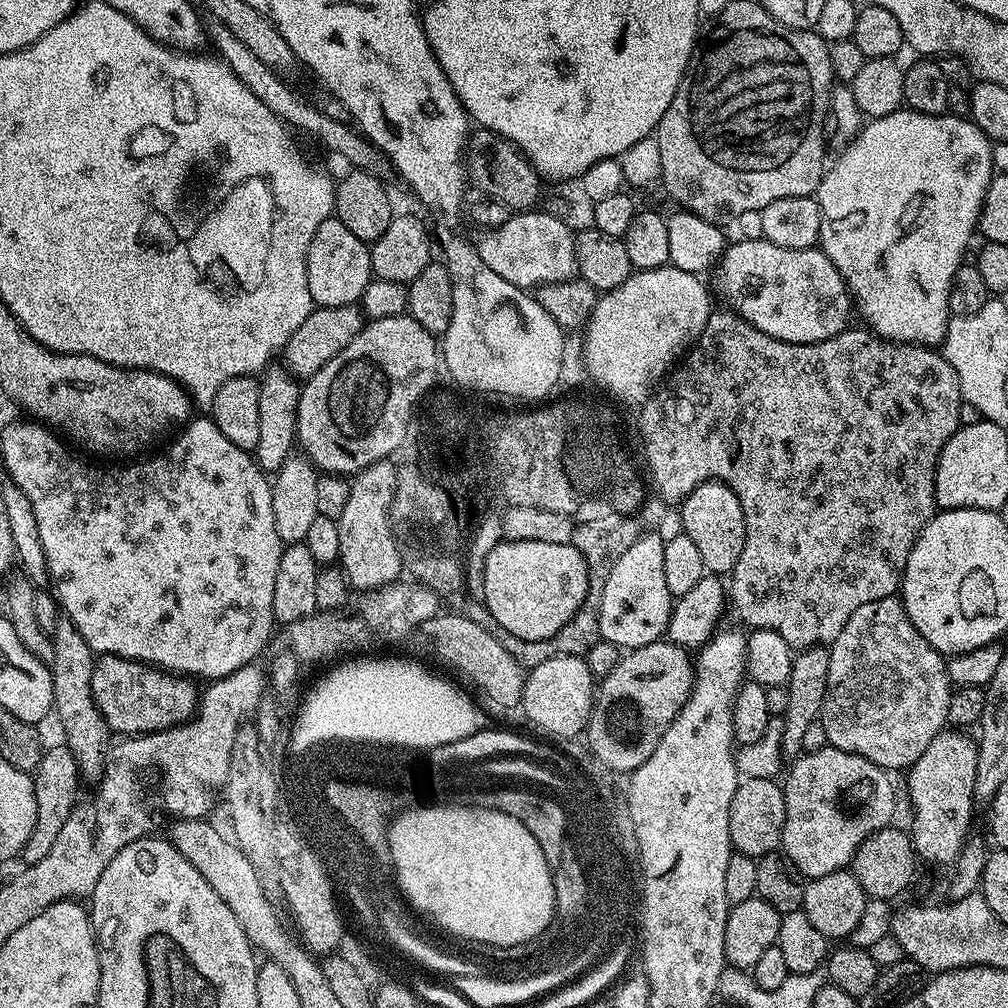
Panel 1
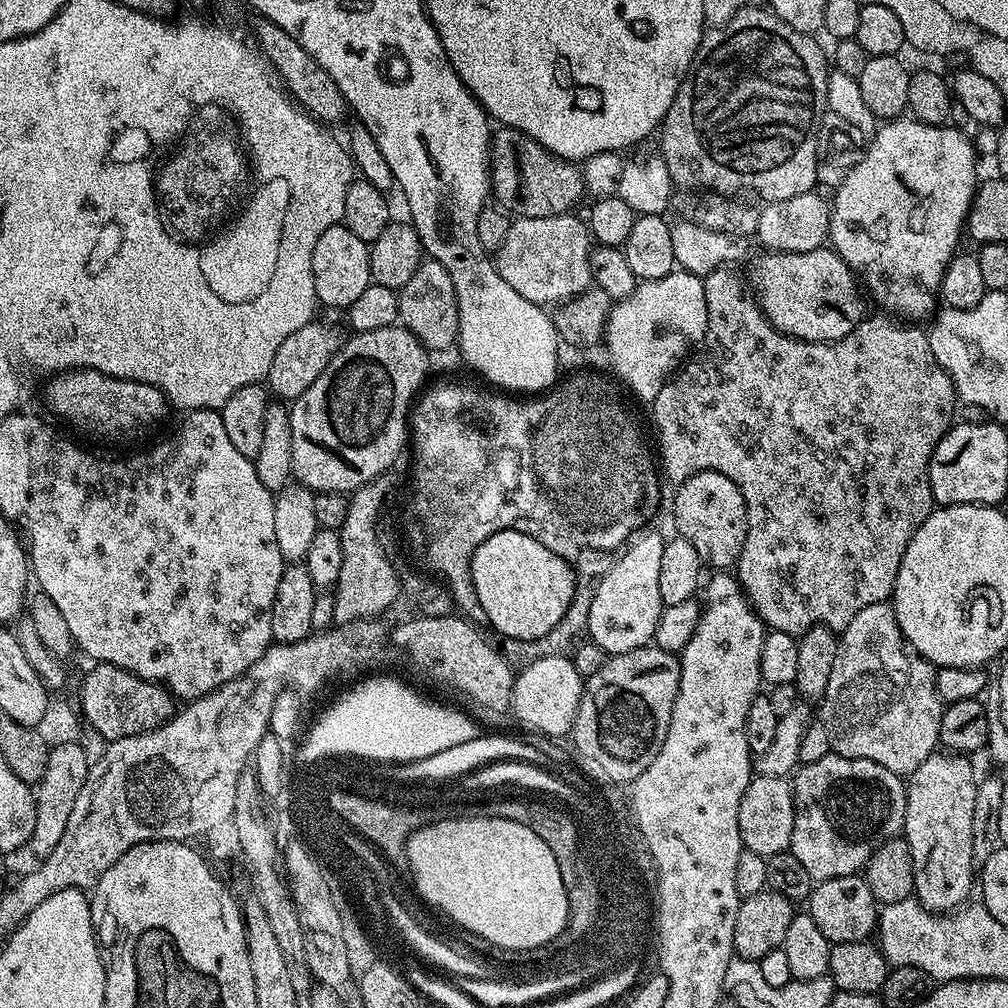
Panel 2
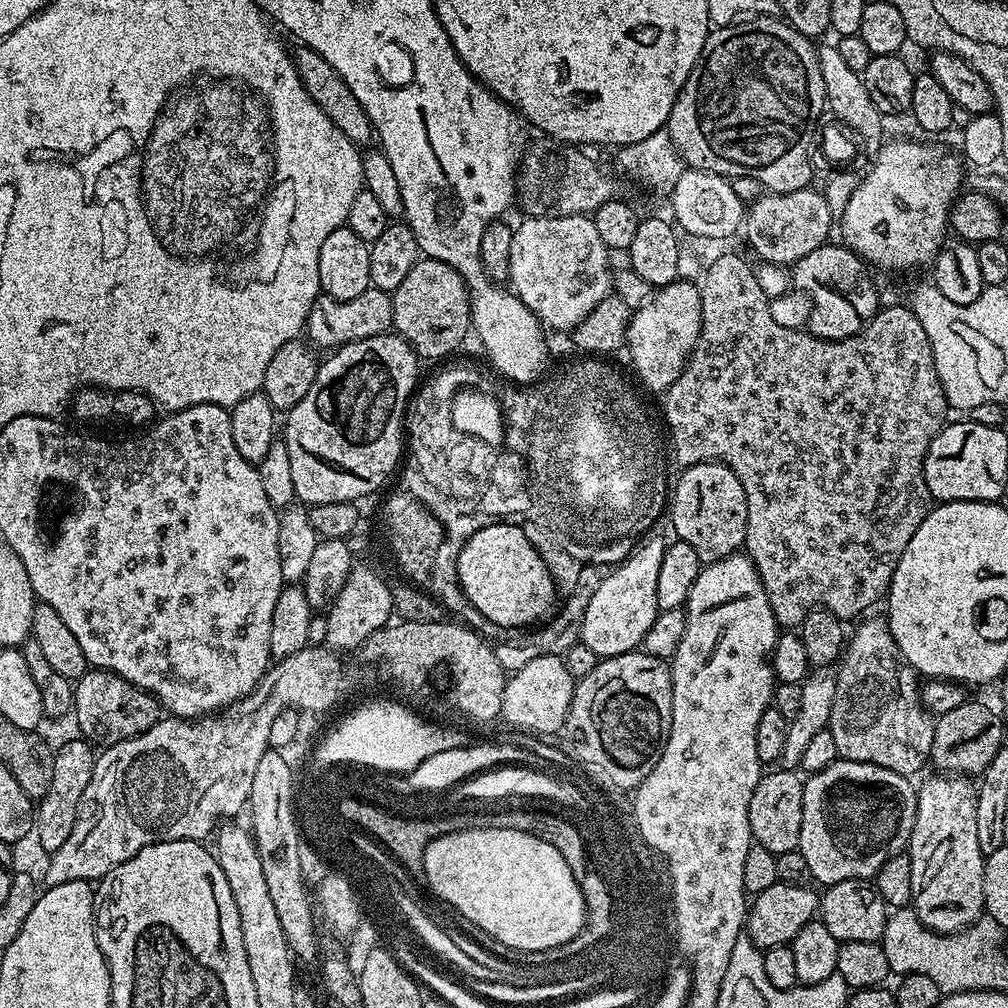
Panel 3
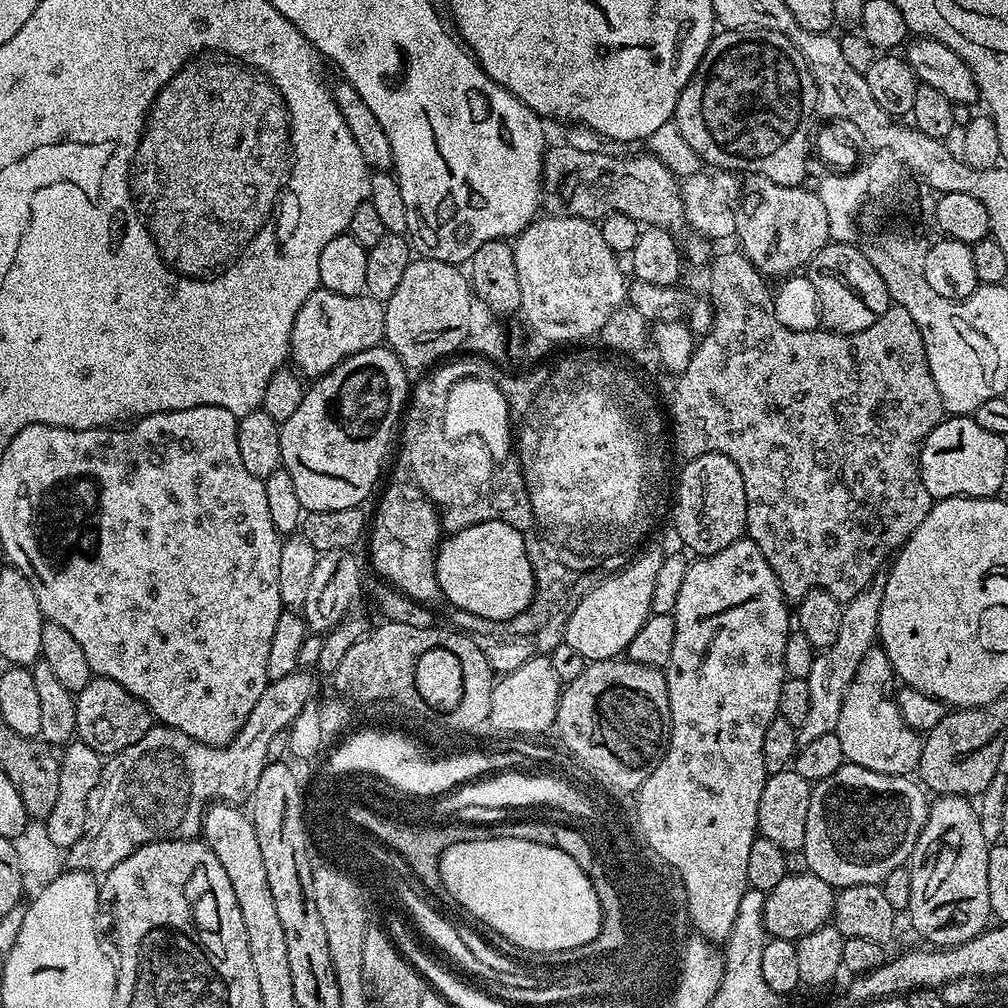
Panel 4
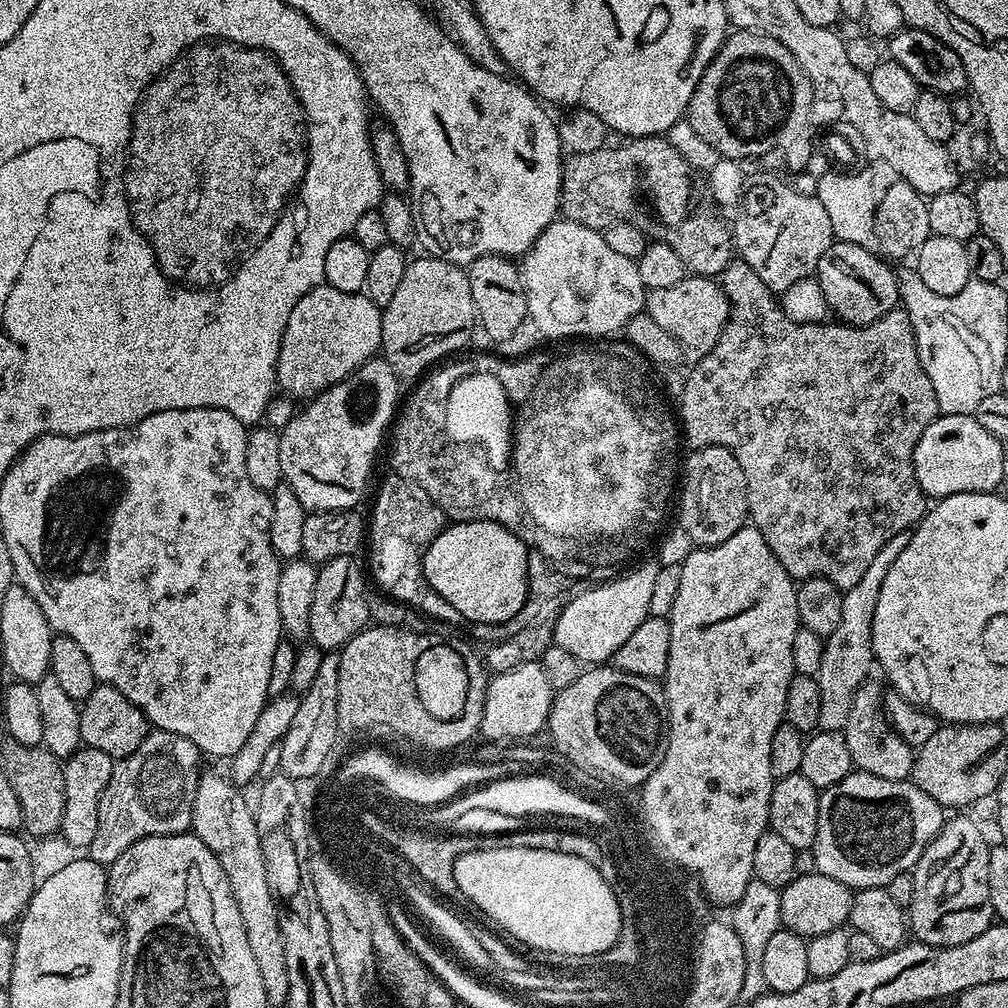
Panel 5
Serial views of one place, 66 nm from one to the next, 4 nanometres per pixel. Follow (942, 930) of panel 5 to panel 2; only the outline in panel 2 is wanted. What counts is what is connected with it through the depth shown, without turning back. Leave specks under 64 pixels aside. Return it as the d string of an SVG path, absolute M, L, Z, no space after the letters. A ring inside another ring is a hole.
M937 750L906 777L908 798L902 836L910 846L910 858L914 862L914 896L928 912L953 913L974 892L973 811L978 773L968 760L971 759L964 754Z

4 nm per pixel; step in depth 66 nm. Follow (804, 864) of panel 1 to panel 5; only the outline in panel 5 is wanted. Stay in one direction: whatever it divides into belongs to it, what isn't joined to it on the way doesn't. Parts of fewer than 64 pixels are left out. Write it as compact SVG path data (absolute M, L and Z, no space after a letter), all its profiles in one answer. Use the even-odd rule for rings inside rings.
M853 770L849 776L842 778L842 782L834 782L834 786L821 791L818 802L818 832L814 834L811 846L816 871L853 890L885 887L891 880L898 878L898 874L912 871L918 858L922 858L928 843L940 833L945 819L945 809L934 802L930 794L918 790L911 779L878 778L874 774Z

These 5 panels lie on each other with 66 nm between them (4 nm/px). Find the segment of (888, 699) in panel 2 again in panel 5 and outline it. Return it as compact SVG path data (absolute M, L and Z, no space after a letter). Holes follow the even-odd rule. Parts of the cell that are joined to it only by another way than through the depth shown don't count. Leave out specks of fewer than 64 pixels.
M865 682L860 685L854 698L854 706L850 706L850 718L846 722L843 734L846 738L846 746L850 746L850 758L853 765L859 771L866 774L874 774L878 778L890 778L891 780L907 780L912 775L912 762L914 750L892 729L892 724L888 720L888 714L884 710L882 699L882 688L873 682Z

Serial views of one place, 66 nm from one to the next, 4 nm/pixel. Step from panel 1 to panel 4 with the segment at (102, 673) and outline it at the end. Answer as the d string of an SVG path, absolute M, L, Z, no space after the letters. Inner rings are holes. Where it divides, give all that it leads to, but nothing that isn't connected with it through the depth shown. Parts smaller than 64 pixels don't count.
M105 676L93 678L82 691L75 693L75 698L76 736L101 757L107 758L126 746L134 746L142 734L154 727L152 711L137 696Z

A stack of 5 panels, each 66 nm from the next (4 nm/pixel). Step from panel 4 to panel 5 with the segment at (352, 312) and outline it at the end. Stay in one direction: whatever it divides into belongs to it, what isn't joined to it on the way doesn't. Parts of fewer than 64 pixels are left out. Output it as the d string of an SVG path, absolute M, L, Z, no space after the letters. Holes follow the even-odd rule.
M326 283L302 294L302 298L298 298L298 306L290 310L290 322L286 322L282 346L278 350L276 383L279 391L287 394L293 401L307 402L313 400L319 392L324 392L330 386L345 380L352 372L358 371L367 360L373 359L381 351L381 311L381 305L375 304L363 292L334 290Z

